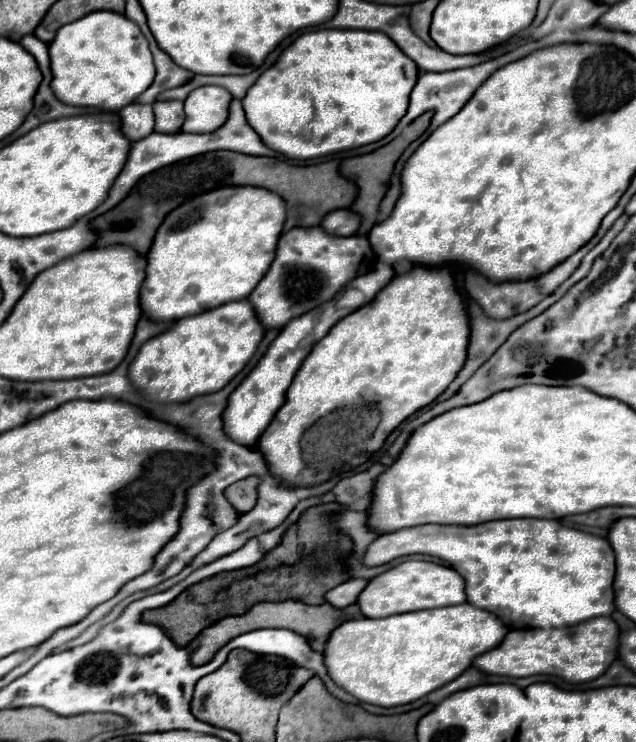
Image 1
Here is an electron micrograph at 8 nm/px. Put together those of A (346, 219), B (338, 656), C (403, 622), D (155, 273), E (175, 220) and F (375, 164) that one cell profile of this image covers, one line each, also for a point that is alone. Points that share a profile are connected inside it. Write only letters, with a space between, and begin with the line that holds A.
A
B C
D E
F

